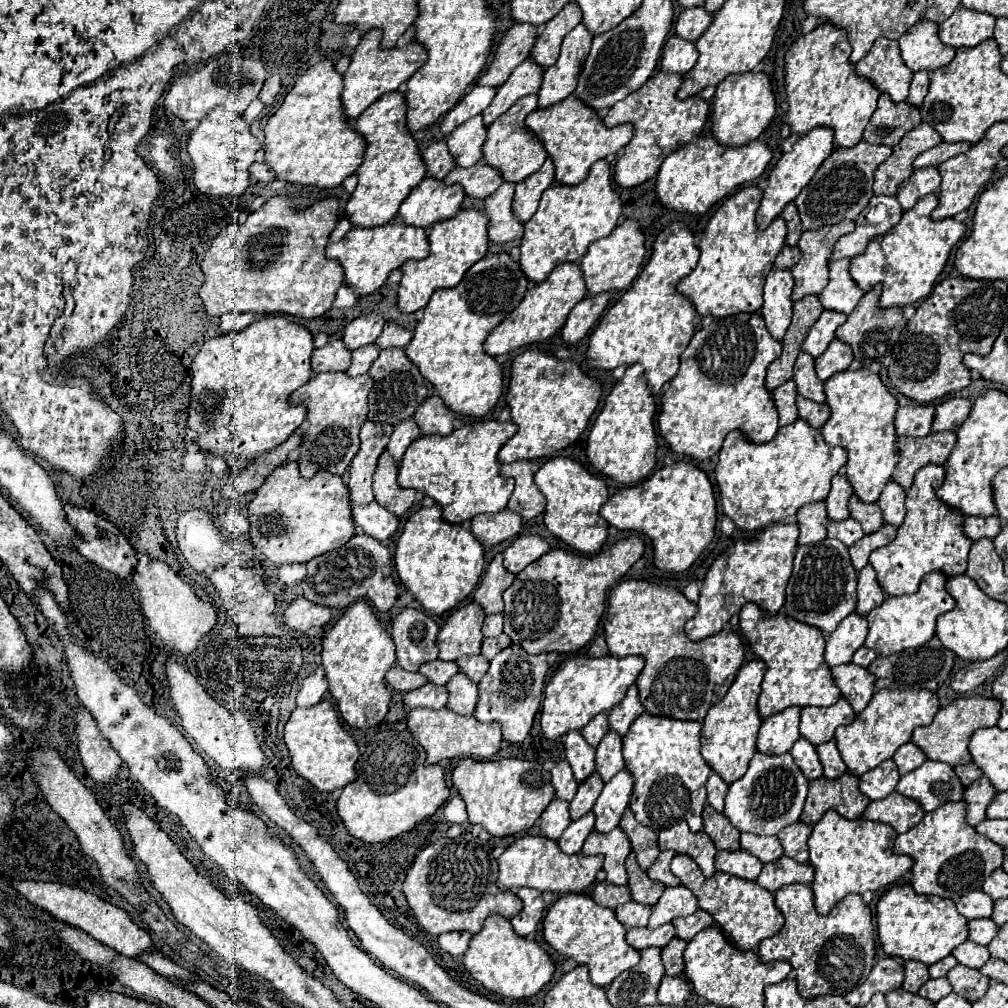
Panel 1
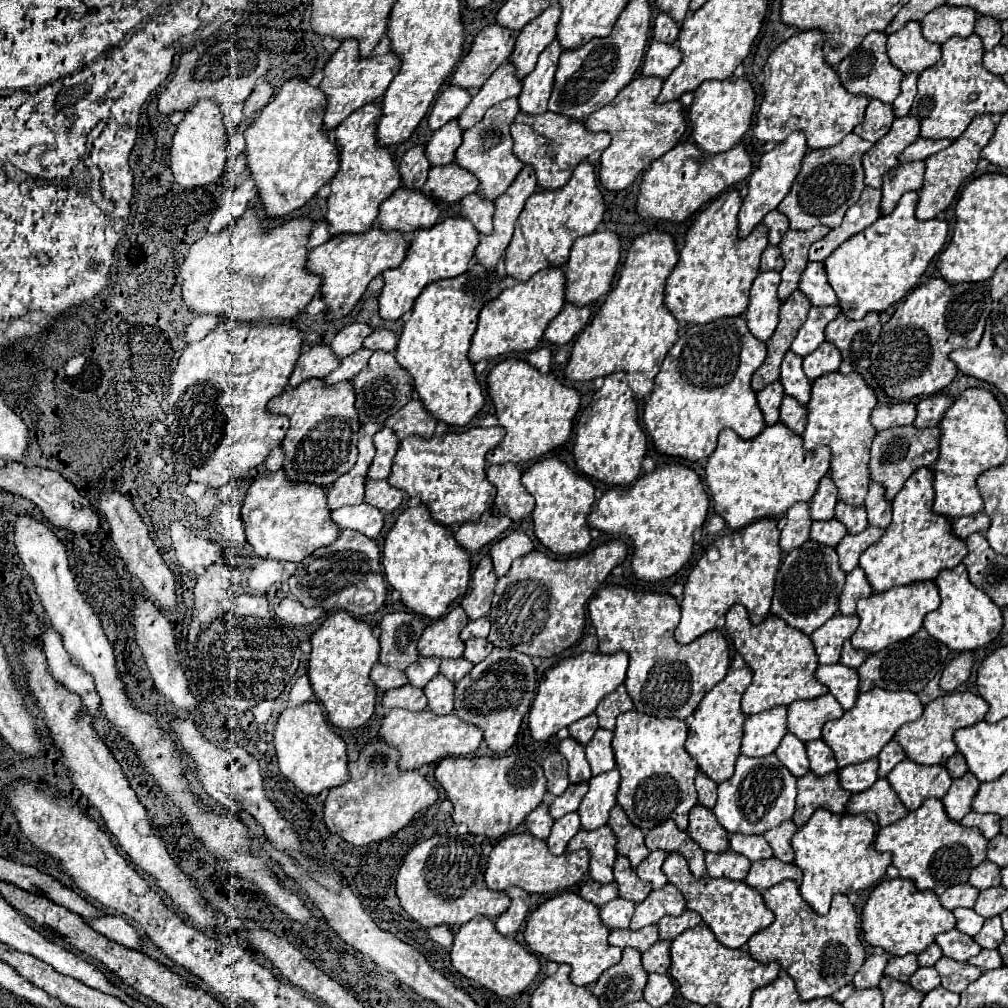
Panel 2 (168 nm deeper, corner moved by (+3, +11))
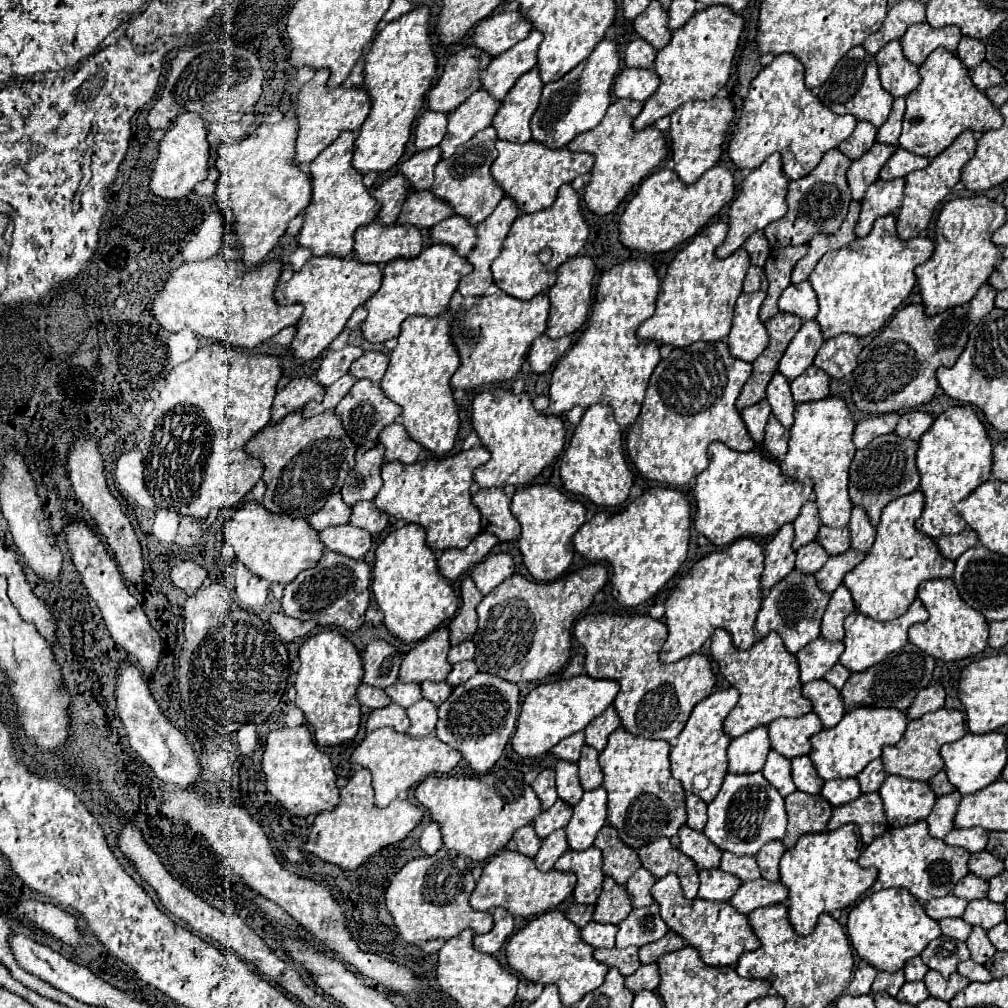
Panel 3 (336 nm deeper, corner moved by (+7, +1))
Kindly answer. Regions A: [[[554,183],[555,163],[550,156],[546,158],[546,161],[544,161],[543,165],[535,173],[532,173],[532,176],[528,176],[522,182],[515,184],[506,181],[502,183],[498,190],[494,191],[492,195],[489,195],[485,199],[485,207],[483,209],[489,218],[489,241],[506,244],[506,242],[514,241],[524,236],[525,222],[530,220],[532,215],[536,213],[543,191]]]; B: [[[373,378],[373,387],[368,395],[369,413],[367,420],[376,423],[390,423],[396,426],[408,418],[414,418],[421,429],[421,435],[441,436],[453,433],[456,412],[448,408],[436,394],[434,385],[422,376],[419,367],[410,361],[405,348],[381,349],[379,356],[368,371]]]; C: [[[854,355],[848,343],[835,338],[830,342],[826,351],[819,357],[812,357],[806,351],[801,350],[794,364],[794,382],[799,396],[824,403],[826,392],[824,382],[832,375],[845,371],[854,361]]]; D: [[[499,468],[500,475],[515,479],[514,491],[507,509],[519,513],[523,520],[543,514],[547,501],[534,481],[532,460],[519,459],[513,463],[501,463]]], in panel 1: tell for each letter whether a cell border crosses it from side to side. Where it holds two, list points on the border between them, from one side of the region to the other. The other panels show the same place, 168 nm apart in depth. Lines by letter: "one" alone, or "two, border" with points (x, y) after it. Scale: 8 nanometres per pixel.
A: two, border (516, 184), (511, 209), (515, 216), (524, 222)
B: two, border (435, 393), (413, 413), (413, 417)
C: two, border (815, 357), (815, 373), (824, 381)
D: one

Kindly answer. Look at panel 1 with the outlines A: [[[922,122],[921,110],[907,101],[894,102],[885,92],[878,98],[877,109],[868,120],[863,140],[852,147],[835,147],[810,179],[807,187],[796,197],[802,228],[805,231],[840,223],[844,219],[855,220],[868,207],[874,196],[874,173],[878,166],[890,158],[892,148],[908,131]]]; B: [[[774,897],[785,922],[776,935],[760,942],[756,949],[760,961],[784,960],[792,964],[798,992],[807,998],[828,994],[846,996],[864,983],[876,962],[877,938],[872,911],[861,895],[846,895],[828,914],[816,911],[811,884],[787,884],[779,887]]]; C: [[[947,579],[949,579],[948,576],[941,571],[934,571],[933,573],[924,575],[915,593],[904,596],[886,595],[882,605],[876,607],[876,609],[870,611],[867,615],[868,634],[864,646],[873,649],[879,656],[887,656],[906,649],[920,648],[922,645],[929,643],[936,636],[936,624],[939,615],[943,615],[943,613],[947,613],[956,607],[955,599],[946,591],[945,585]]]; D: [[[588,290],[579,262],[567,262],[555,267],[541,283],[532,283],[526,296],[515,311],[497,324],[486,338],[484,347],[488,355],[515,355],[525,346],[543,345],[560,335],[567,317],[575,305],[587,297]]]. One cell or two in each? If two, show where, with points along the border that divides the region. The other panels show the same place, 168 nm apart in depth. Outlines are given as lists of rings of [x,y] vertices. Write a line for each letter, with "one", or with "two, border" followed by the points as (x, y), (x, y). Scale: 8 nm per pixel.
A: two, border (862, 140), (873, 144), (885, 144), (891, 148)
B: one
C: one
D: one

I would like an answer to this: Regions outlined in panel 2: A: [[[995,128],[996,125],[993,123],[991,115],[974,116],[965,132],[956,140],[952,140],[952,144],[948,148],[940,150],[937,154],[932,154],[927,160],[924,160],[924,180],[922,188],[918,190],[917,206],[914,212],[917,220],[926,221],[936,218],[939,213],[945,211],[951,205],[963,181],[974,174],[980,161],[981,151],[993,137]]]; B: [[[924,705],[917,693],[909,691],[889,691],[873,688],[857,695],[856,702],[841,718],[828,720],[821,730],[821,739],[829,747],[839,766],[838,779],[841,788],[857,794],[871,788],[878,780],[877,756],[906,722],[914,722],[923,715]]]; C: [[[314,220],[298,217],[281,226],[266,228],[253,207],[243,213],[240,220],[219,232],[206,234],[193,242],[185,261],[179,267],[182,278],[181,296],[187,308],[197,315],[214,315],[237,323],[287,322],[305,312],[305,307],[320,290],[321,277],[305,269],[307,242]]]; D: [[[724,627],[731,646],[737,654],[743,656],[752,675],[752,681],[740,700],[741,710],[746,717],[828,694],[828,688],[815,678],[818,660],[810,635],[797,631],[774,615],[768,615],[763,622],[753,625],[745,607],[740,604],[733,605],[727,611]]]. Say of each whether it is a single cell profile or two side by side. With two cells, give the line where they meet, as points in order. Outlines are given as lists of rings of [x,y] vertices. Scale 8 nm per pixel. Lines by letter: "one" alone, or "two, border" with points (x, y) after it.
A: one
B: two, border (875, 759), (872, 757), (858, 763), (844, 765), (840, 769)
C: one
D: one

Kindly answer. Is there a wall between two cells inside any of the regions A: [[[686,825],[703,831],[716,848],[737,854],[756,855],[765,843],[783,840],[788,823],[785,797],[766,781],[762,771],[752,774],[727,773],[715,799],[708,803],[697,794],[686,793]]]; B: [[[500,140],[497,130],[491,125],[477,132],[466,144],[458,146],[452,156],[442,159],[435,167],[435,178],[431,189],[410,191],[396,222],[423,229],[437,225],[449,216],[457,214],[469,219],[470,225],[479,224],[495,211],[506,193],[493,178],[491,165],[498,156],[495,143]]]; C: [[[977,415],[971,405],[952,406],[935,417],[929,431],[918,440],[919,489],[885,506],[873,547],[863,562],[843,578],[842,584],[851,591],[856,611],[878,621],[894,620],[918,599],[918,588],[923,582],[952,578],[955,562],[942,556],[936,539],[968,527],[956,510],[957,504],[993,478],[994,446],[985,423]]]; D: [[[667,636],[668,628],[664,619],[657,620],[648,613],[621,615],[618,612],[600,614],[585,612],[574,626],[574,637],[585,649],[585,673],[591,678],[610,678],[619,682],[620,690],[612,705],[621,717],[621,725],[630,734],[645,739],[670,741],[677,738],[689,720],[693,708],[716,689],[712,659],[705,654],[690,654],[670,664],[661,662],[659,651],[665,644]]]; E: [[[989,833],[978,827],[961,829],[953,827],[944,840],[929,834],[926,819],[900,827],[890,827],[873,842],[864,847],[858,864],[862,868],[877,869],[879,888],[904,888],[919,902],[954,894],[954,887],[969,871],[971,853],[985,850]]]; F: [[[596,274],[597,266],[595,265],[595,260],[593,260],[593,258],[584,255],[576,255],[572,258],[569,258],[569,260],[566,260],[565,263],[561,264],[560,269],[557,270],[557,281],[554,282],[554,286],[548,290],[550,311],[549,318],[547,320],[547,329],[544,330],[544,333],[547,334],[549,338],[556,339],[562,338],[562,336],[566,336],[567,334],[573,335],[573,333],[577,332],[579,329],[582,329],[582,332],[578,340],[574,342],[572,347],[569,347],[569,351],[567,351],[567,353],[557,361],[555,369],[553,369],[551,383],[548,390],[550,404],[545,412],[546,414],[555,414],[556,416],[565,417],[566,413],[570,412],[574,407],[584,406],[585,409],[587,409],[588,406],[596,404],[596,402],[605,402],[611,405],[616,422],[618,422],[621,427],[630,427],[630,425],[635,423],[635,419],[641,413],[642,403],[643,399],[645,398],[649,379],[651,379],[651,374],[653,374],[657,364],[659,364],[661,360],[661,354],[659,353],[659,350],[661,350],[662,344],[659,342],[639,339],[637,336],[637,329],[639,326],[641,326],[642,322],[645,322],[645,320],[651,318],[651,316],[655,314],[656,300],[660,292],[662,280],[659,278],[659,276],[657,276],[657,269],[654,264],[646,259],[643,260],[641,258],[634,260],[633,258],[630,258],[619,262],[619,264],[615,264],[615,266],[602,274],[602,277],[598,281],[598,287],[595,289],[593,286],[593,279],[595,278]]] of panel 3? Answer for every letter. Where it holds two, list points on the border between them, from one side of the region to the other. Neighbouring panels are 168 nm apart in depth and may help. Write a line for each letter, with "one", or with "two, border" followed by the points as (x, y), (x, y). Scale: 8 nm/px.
A: two, border (708, 803), (707, 818), (702, 830)
B: two, border (429, 189), (444, 200), (454, 213)
C: two, border (919, 488), (924, 495), (924, 505), (915, 524), (923, 533), (935, 539)
D: one
E: two, border (943, 841), (950, 845), (960, 846), (970, 853)
F: two, border (595, 289), (593, 303), (582, 329)

